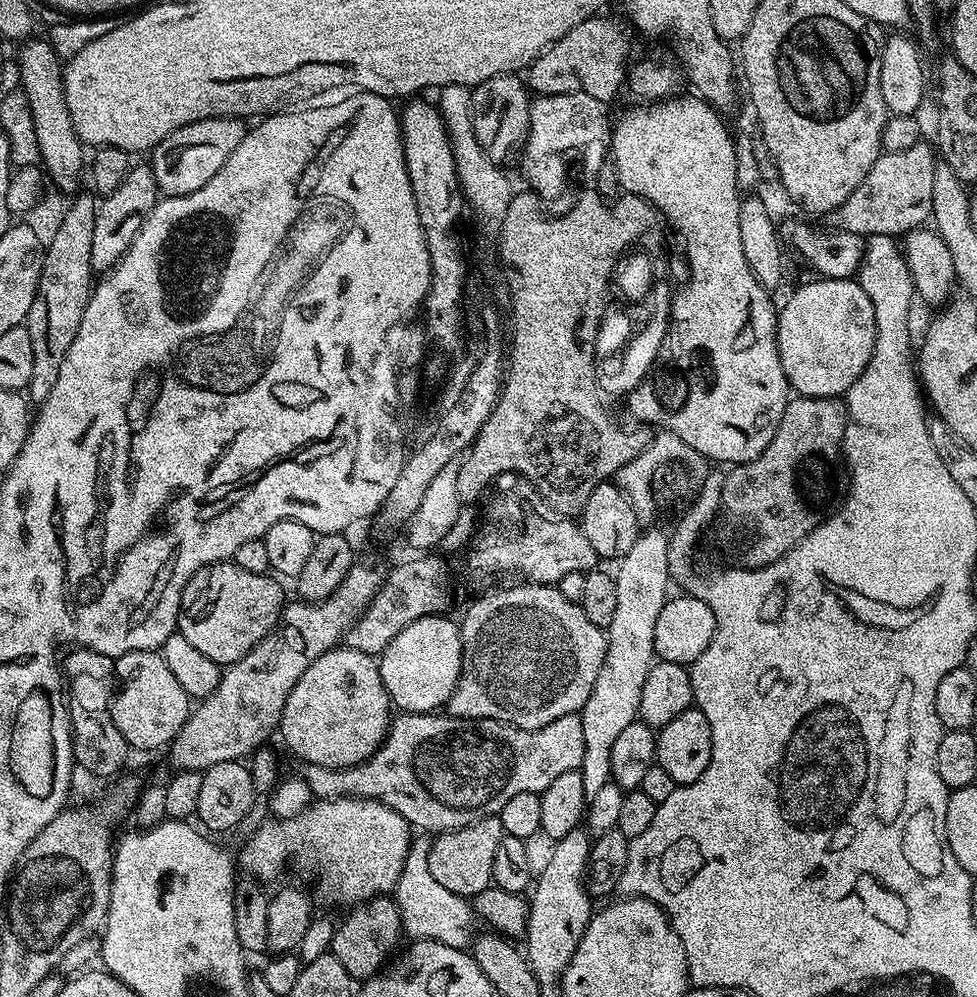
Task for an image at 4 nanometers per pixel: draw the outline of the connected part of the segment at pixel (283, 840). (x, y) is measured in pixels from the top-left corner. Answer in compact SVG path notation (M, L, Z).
M339 796L333 800L317 799L294 817L284 819L268 818L268 821L249 838L238 852L238 864L249 877L261 882L269 882L291 860L297 860L308 868L313 868L320 875L320 888L332 900L343 906L355 906L377 896L391 893L402 874L408 849L412 847L414 832L390 806L381 800L366 800L362 796Z

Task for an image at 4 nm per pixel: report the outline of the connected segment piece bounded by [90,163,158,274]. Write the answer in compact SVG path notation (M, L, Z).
M147 163L129 167L126 178L114 194L103 197L97 203L94 218L94 246L90 246L92 270L104 274L116 267L120 259L128 253L129 246L136 241L136 235L142 230L146 218L154 210L158 199L156 179Z

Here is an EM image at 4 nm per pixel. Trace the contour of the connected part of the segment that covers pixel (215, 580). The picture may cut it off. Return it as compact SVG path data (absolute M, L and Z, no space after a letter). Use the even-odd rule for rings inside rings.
M235 562L207 564L189 578L184 588L176 627L186 642L202 650L216 664L238 662L280 623L286 597L275 582L271 575L242 570Z

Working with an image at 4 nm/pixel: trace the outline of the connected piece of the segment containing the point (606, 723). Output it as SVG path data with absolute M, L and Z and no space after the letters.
M652 528L649 532L641 531L630 550L619 557L615 565L617 568L614 568L618 603L614 609L614 619L606 629L606 658L602 662L602 670L598 670L598 678L594 678L594 690L590 690L590 698L586 698L584 707L578 713L582 722L582 735L586 741L582 766L578 770L582 774L582 787L586 789L588 801L612 779L610 754L614 741L621 730L638 719L642 685L657 659L654 626L658 626L658 614L662 614L662 606L670 599L668 538L669 533L660 528Z

